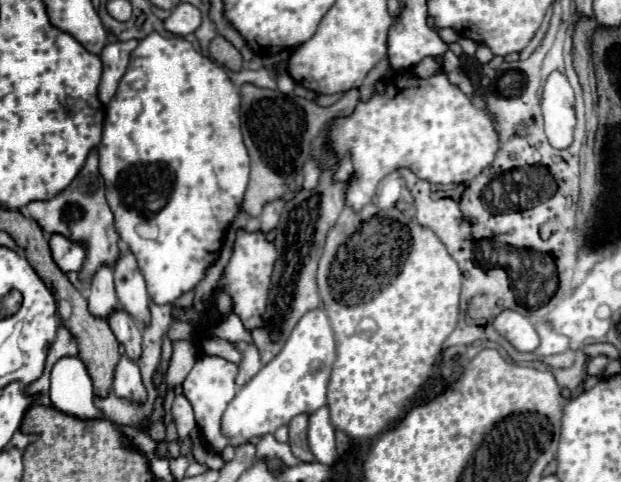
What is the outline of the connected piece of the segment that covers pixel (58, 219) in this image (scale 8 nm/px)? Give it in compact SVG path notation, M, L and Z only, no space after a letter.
M96 149L88 155L86 165L82 167L82 171L78 173L78 177L56 197L48 199L48 201L32 201L28 203L28 215L42 227L44 233L52 235L52 233L60 233L70 241L82 243L86 247L86 259L84 265L78 271L78 277L82 281L90 279L92 273L96 273L96 269L108 265L114 267L118 257L120 257L120 247L118 247L118 235L114 231L114 215L106 203L104 197L104 181L98 173L98 155Z

